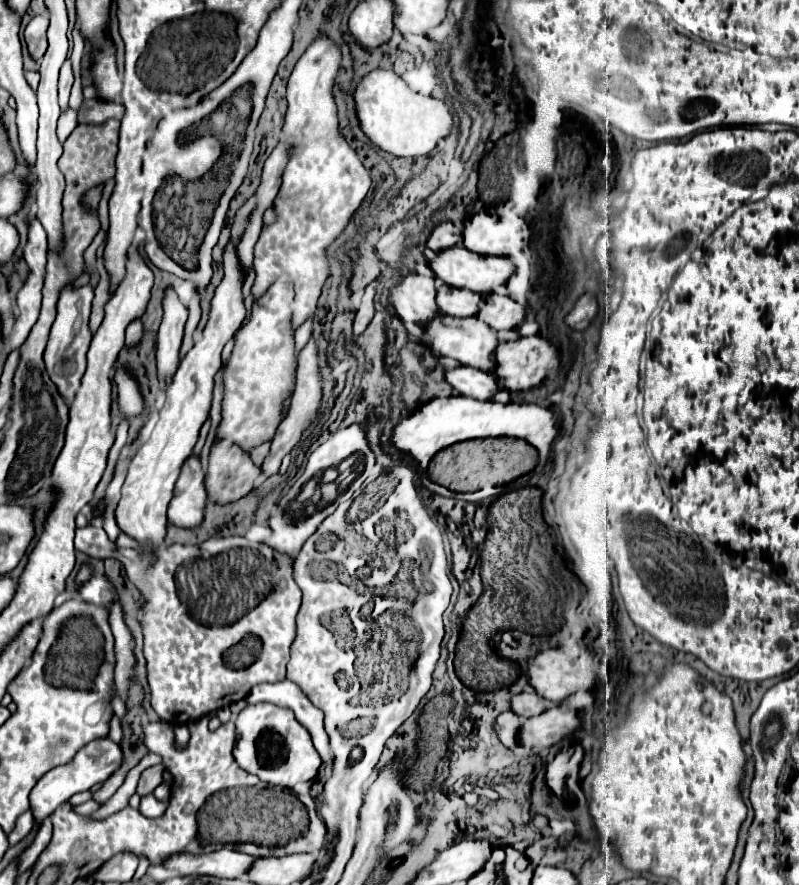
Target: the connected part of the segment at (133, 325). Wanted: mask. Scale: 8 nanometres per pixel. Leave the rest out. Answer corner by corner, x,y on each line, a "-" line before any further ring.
136,318
136,320
132,320
130,324
128,324
128,328
126,328
126,344
128,346
134,346
134,344
138,344
140,342
140,338
142,338
142,322

